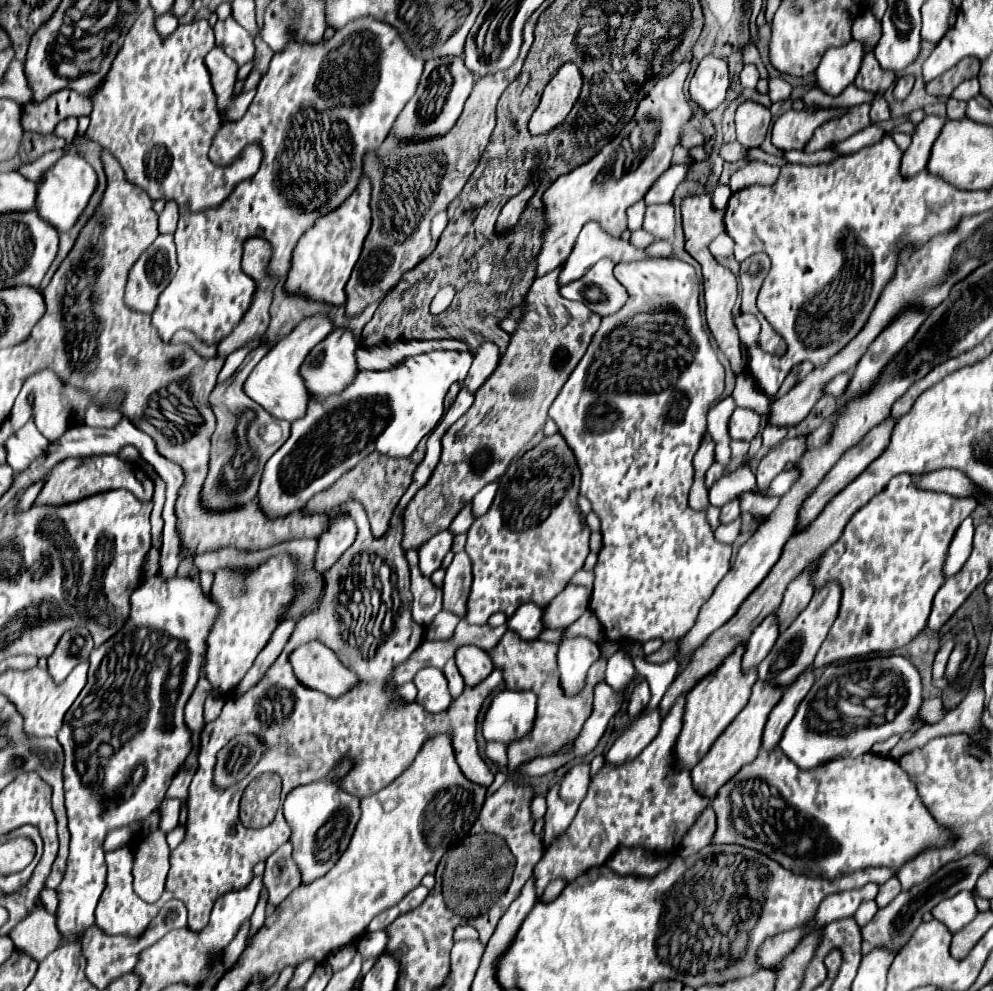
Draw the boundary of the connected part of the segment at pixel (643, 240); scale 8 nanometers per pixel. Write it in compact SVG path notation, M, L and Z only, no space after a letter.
M637 229L637 231L633 231L633 233L631 233L631 243L633 243L633 245L637 245L637 247L641 247L641 249L643 249L643 247L647 247L653 239L655 239L655 237L653 237L653 235L649 235L649 233L645 233L643 229Z

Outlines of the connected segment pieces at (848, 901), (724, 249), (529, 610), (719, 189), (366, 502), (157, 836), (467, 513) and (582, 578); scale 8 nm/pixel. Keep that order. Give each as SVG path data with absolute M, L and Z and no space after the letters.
M868 883L863 885L863 887L859 887L859 889L851 889L851 891L829 895L819 905L817 921L827 925L829 921L851 917L861 903L874 900L876 896L877 884L875 883Z
M721 233L719 237L715 237L709 245L711 255L731 255L733 253L733 239L727 233Z
M523 603L515 609L511 617L507 617L507 627L515 631L521 639L537 639L537 635L543 631L541 625L541 607L533 603Z
M717 185L715 191L713 191L713 205L715 205L717 209L725 209L729 197L731 197L729 185Z
M421 443L417 447L417 451L411 455L411 457L405 457L405 459L389 459L385 455L379 455L379 453L371 453L369 457L365 457L363 461L359 461L349 473L345 473L345 477L341 477L335 485L331 485L329 489L325 489L325 493L319 493L317 497L313 497L307 505L305 505L305 511L309 515L315 515L315 513L331 513L335 507L347 503L353 495L355 501L359 501L363 507L365 507L365 513L369 517L369 523L371 523L371 531L375 537L381 537L385 531L387 531L387 525L389 525L389 519L391 519L391 513L397 505L397 501L401 499L401 495L405 493L409 481L411 481L411 475L415 471L415 467L423 461L423 455L425 455L425 443Z
M153 831L137 839L133 847L135 893L145 901L157 901L169 871L169 847L161 831Z
M465 505L465 509L461 509L459 513L457 513L457 517L453 519L453 525L449 527L449 531L453 533L453 535L457 535L457 533L467 533L469 531L469 525L473 523L473 513L471 513L471 505Z
M579 571L571 577L569 585L583 585L583 587L593 587L593 573L589 571Z

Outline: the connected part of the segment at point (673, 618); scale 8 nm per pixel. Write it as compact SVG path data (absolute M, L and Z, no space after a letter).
M647 257L641 261L629 261L629 263L617 263L615 265L615 279L627 289L629 299L627 303L613 315L607 315L601 319L601 327L591 339L591 345L575 371L571 373L569 381L553 401L549 409L549 417L557 423L559 433L565 437L567 445L577 453L577 461L581 465L581 495L587 497L593 505L593 511L601 519L601 535L603 535L603 547L599 551L599 561L595 567L595 587L593 597L589 603L589 609L595 613L599 623L605 629L605 639L609 641L621 641L631 639L637 643L645 643L649 639L661 637L663 641L677 641L683 637L695 623L695 617L701 609L701 605L711 597L717 583L723 579L723 575L731 569L731 545L717 543L713 539L713 531L709 523L705 521L705 513L693 511L687 505L687 495L693 483L693 455L699 449L699 443L703 439L703 433L707 429L707 411L711 405L721 397L725 389L725 369L717 359L717 353L713 351L709 343L709 335L703 329L703 321L699 319L699 281L695 275L695 269L675 257Z

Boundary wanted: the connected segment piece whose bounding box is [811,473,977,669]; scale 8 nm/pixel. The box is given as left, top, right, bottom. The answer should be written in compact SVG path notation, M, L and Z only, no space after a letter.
M901 473L893 477L879 495L875 495L865 507L861 507L851 517L841 539L825 551L825 555L819 559L821 565L817 565L817 569L811 573L811 583L815 591L825 587L825 583L829 581L839 583L841 587L839 615L827 635L825 645L821 645L819 649L819 657L815 663L817 669L837 661L865 657L869 653L889 653L907 645L927 625L931 601L943 583L941 567L951 537L955 529L961 525L961 521L969 517L975 507L977 501L971 497L953 497L949 493L919 491L913 485L913 477L909 473Z

